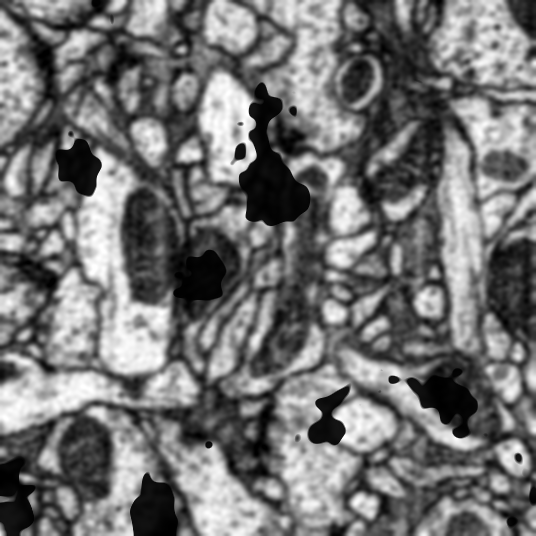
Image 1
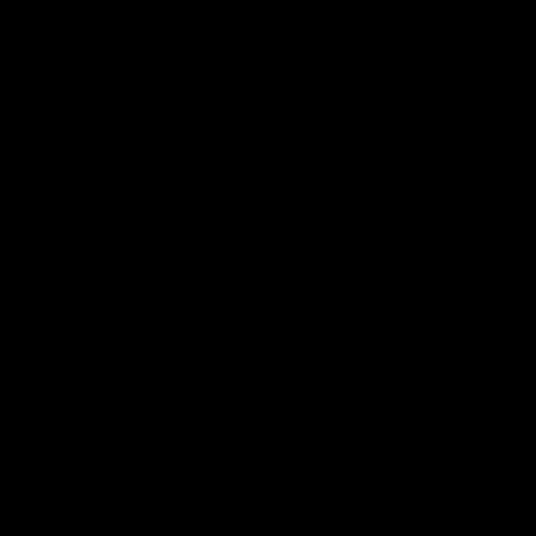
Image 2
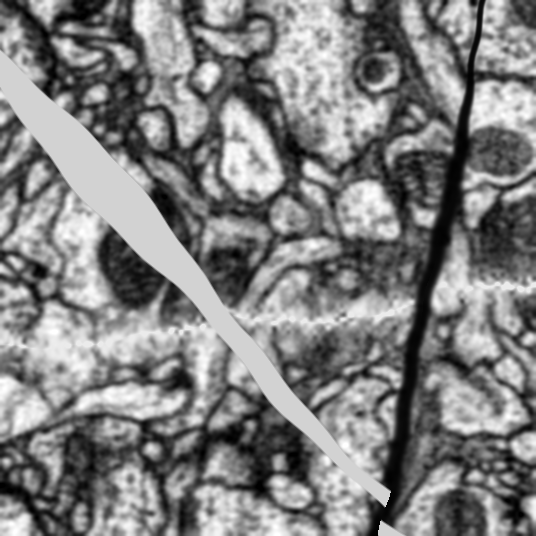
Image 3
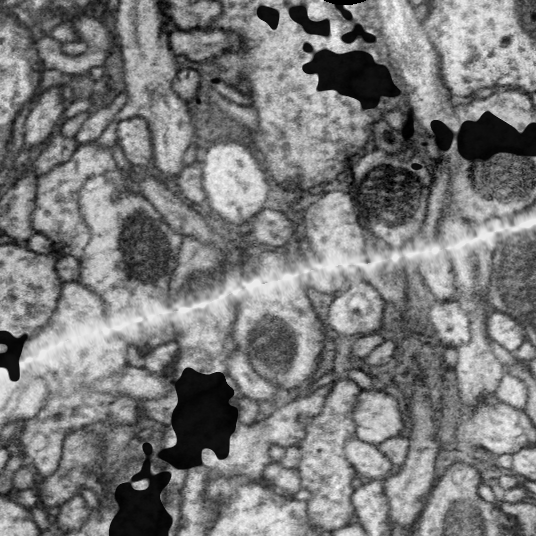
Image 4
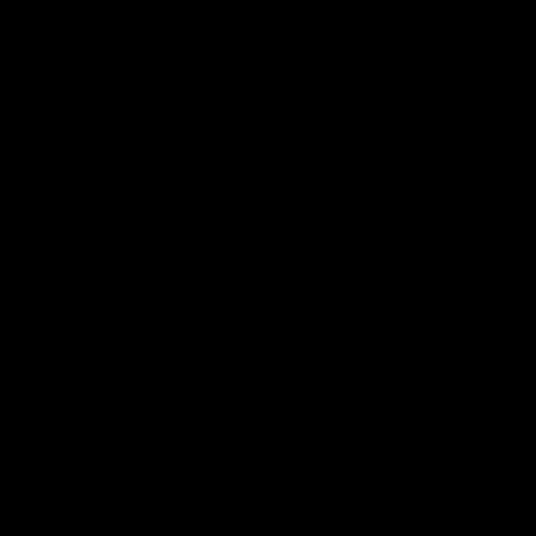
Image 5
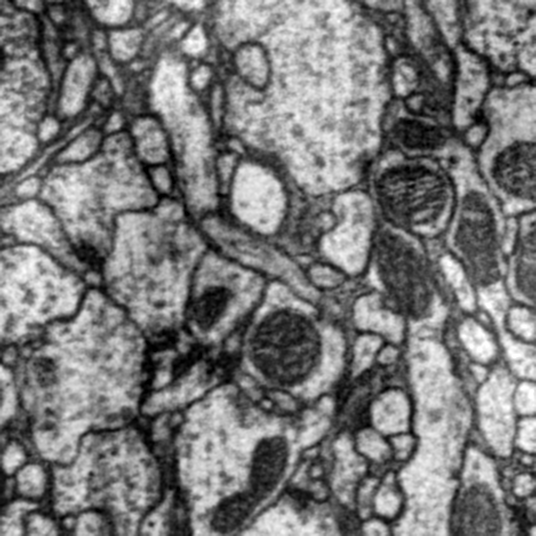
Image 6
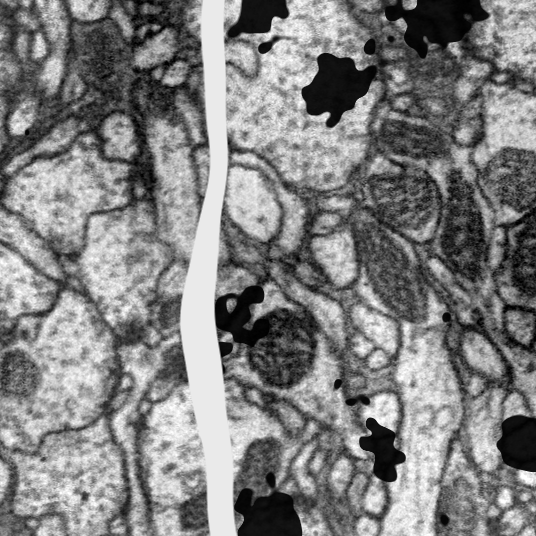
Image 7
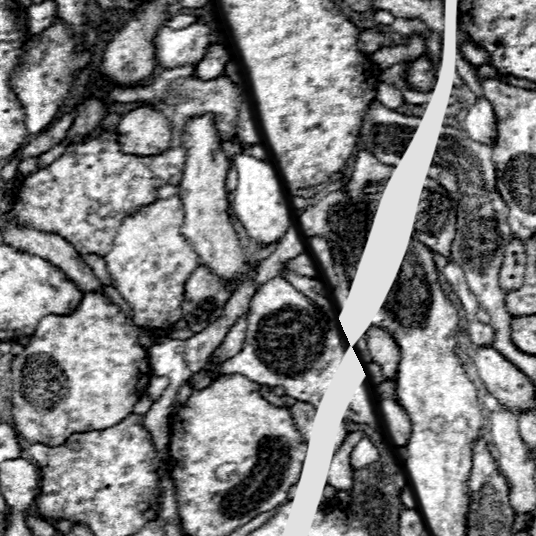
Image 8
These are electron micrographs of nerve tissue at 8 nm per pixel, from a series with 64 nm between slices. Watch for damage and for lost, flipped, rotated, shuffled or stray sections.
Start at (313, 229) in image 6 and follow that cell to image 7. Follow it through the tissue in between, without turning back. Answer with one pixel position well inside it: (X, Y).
(322, 226)

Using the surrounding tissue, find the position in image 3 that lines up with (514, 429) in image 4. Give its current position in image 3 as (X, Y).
(514, 415)

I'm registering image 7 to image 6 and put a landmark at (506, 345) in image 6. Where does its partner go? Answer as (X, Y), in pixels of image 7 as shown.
(501, 350)

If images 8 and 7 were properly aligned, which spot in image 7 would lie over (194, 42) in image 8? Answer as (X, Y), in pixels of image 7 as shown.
(158, 49)

